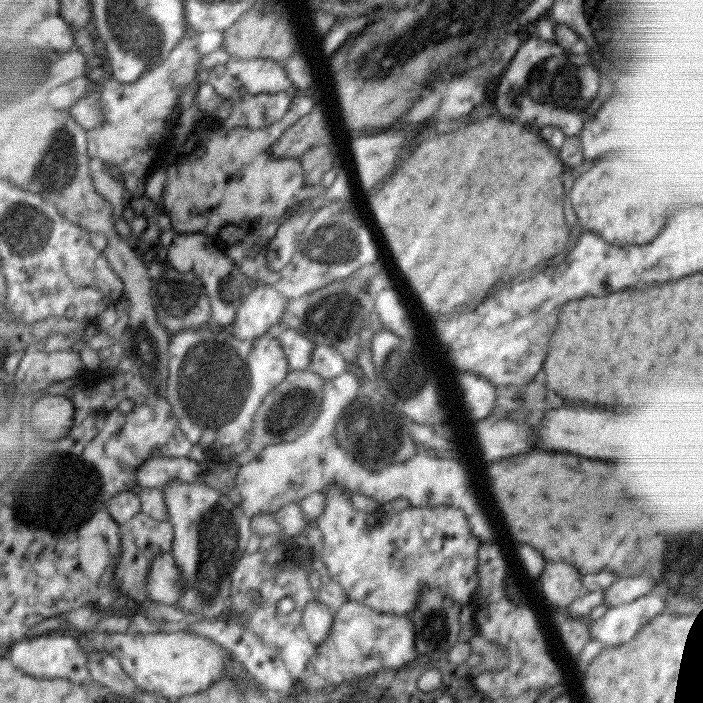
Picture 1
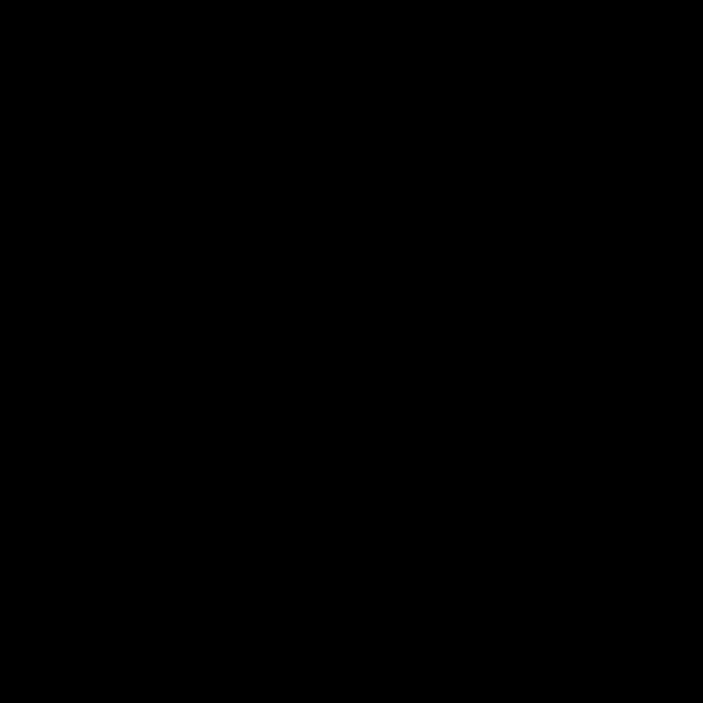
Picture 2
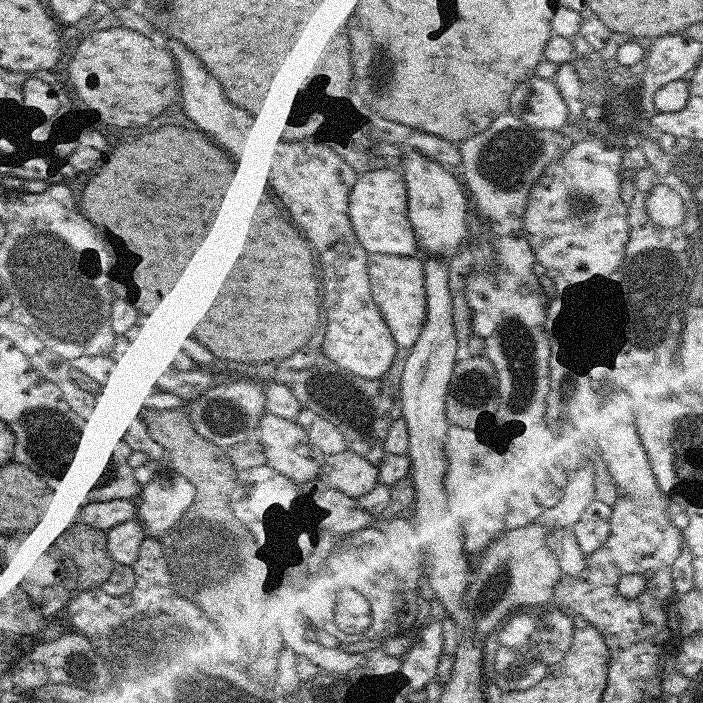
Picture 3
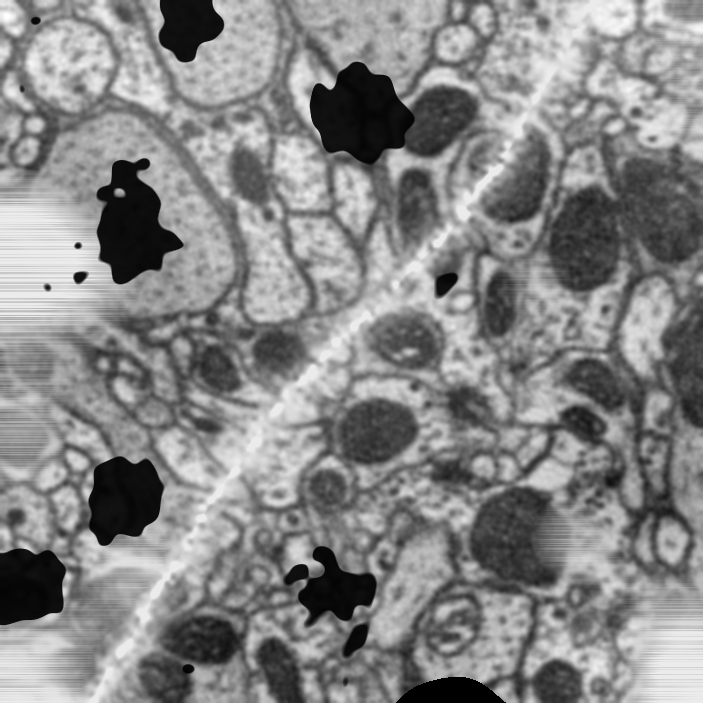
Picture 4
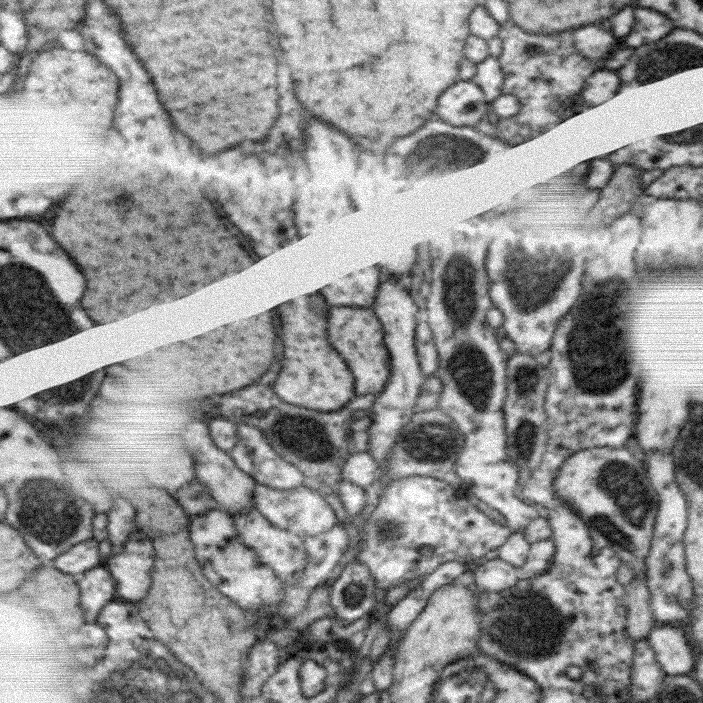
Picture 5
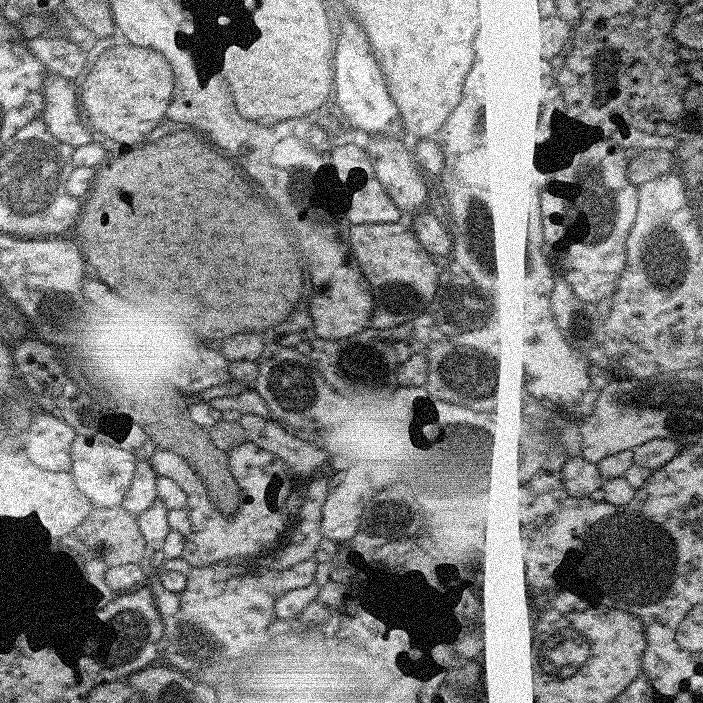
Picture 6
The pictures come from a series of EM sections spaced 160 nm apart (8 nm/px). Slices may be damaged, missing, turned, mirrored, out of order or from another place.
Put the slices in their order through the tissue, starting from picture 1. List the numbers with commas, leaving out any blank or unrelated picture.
1, 6, 4, 5, 3

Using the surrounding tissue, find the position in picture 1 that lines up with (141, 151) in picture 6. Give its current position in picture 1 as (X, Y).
(555, 199)

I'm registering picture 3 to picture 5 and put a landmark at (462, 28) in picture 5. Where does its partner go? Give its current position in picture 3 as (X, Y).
(543, 19)

